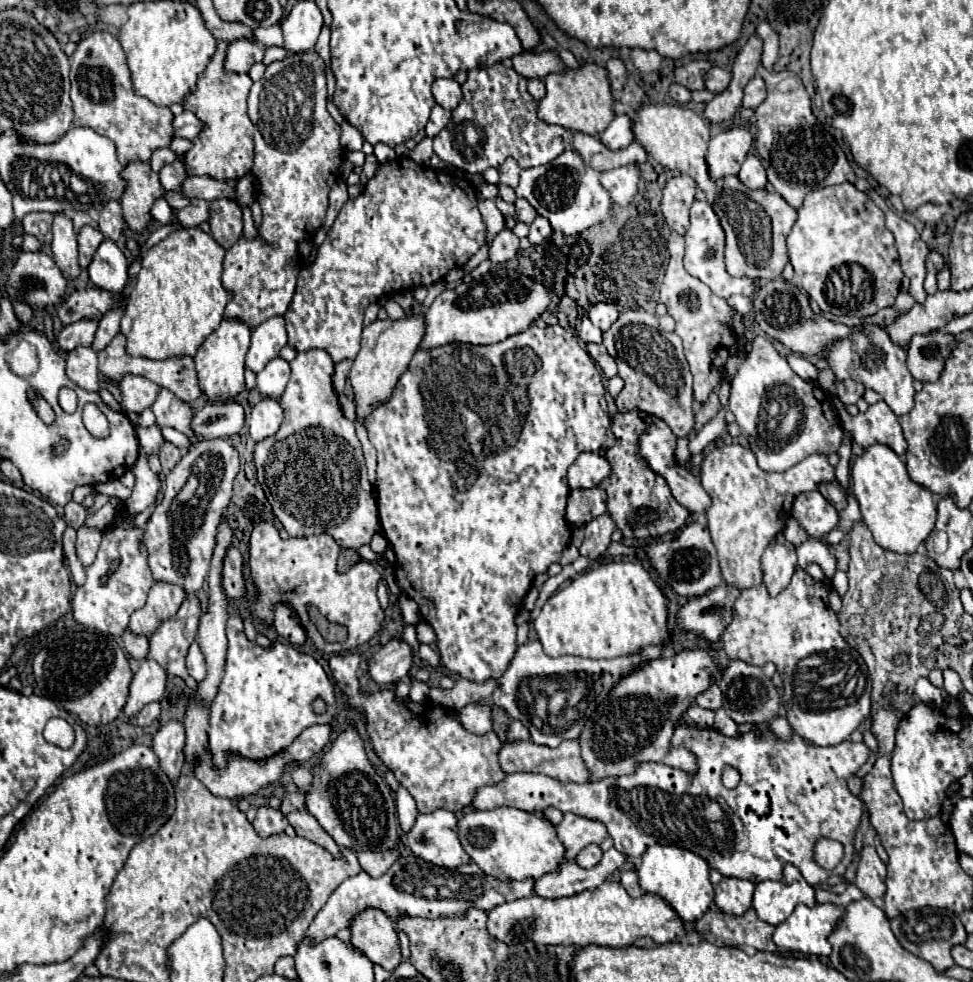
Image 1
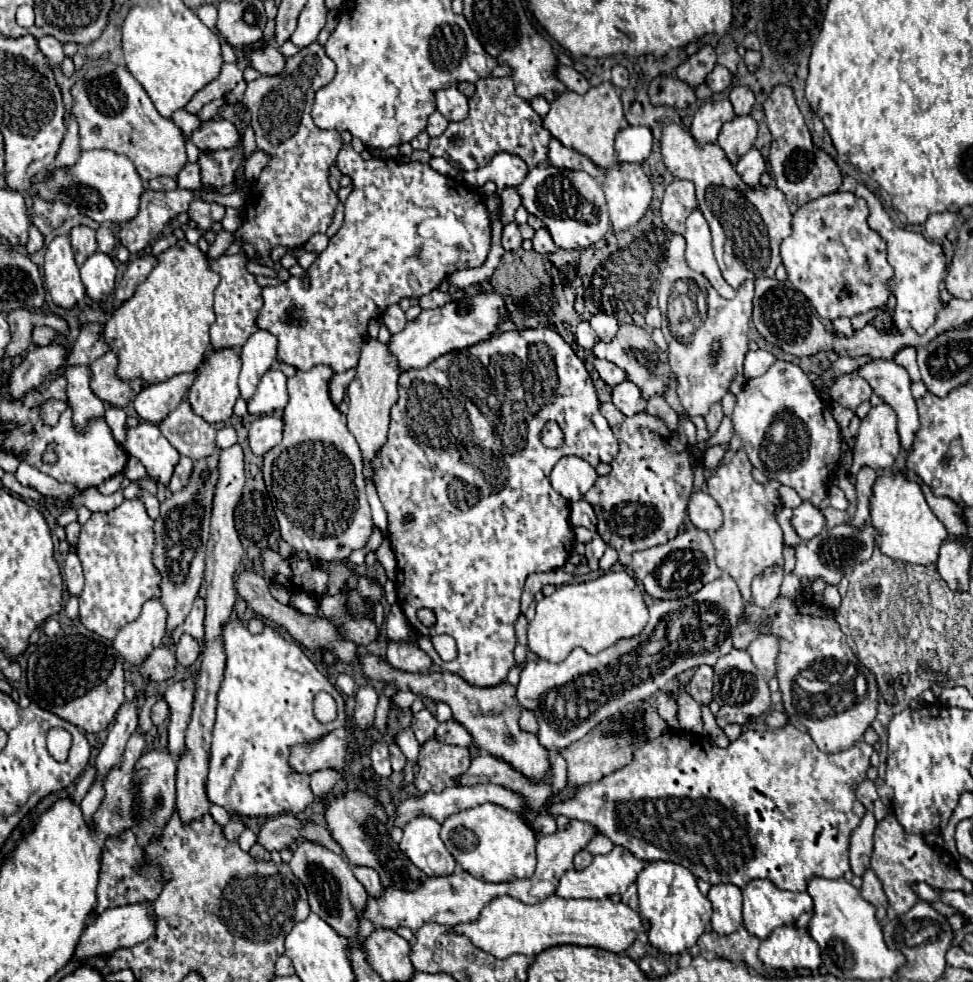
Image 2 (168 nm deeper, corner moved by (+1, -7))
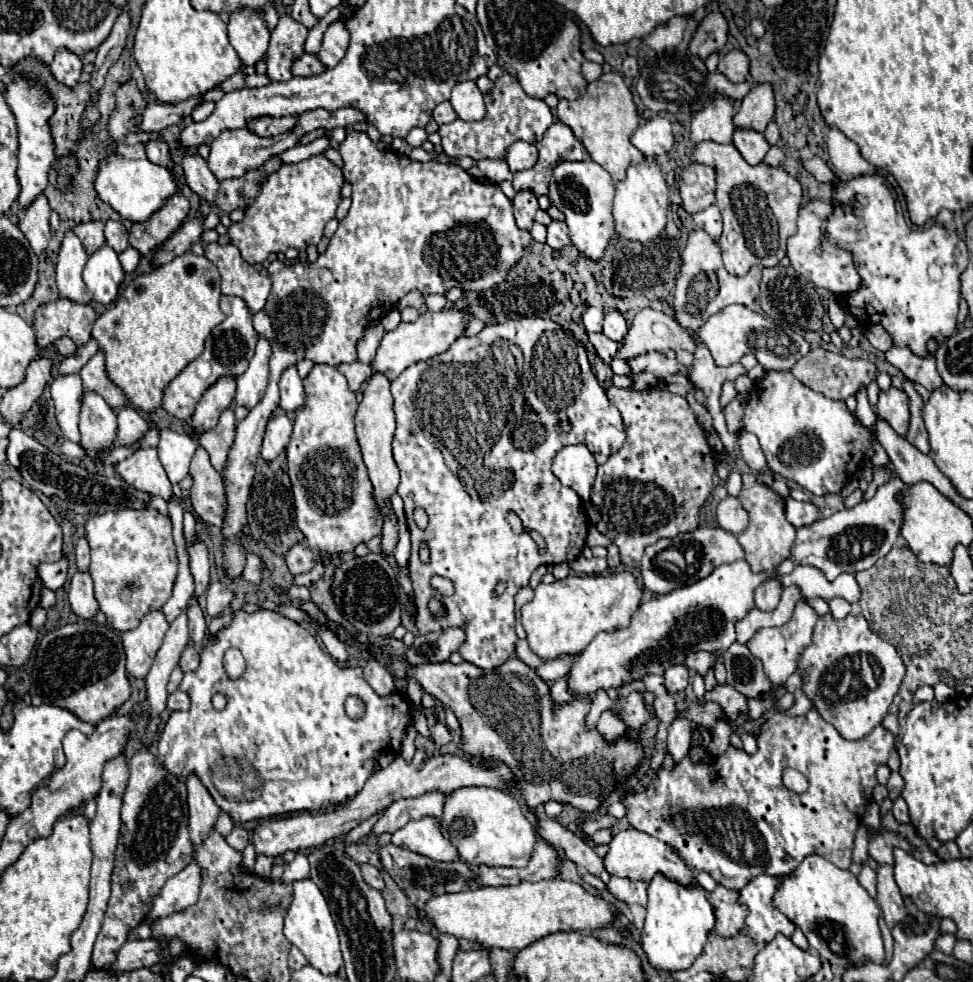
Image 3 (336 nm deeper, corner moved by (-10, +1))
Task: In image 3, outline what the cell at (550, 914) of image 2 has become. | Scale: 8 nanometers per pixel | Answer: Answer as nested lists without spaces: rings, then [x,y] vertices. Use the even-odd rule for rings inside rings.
[[[562,878],[520,882],[516,886],[480,886],[476,890],[440,894],[432,896],[420,912],[434,926],[432,932],[504,950],[526,948],[528,944],[560,930],[590,932],[598,926],[608,926],[614,918],[612,908],[602,898],[588,894],[580,884]]]

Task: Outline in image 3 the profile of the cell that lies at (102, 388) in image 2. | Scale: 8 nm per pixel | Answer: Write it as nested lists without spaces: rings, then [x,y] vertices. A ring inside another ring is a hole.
[[[98,350],[88,360],[88,364],[80,370],[80,378],[82,378],[84,392],[96,392],[96,394],[100,394],[112,410],[118,410],[118,408],[122,408],[122,406],[128,404],[128,398],[120,392],[120,388],[116,388],[108,380],[108,374],[106,374],[106,368],[104,368],[104,352]]]

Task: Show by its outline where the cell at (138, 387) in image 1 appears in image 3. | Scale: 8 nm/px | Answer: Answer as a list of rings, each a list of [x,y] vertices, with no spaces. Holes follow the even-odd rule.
[[[222,294],[220,308],[222,308],[222,312],[226,312],[226,320],[222,324],[218,324],[216,328],[212,328],[210,336],[206,338],[204,352],[196,360],[192,360],[170,382],[170,386],[164,392],[162,408],[170,416],[176,416],[178,420],[190,420],[198,400],[202,398],[202,394],[222,376],[238,378],[240,374],[244,374],[246,368],[248,368],[248,362],[254,356],[254,348],[256,348],[258,336],[256,336],[256,330],[252,328],[252,314],[250,314],[246,302],[240,296],[226,296],[226,294]]]

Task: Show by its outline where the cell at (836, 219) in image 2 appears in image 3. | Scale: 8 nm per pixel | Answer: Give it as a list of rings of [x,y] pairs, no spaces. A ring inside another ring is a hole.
[[[816,200],[800,210],[798,232],[788,240],[788,258],[792,262],[792,268],[806,280],[814,282],[820,288],[826,288],[828,292],[832,292],[836,296],[846,296],[848,292],[852,292],[860,286],[860,276],[852,264],[852,256],[848,256],[848,252],[844,252],[840,246],[824,240],[824,234],[820,228],[822,228],[822,222],[826,220],[826,216],[832,212],[832,208],[834,208],[834,204],[830,200],[828,202]]]

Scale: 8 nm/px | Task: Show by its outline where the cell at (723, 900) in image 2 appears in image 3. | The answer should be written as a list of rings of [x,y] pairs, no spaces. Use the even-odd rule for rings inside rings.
[[[718,884],[716,890],[708,894],[708,900],[716,916],[714,932],[722,938],[736,936],[744,928],[744,916],[746,916],[744,906],[738,904],[738,892]]]

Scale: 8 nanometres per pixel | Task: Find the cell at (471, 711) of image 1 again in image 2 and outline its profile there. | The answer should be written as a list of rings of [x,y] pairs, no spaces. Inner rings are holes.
[[[453,718],[447,722],[441,722],[437,726],[435,738],[441,742],[447,742],[447,744],[457,744],[457,746],[471,746],[473,744],[473,736],[467,732],[467,728],[461,726]]]

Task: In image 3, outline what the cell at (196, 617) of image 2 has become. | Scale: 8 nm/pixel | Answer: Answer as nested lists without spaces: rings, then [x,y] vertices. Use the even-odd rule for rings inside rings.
[[[214,582],[214,584],[210,584],[210,588],[208,588],[208,604],[206,604],[206,610],[208,610],[208,614],[210,616],[220,616],[226,608],[228,608],[228,604],[234,600],[234,592],[232,590],[228,590],[222,582]]]

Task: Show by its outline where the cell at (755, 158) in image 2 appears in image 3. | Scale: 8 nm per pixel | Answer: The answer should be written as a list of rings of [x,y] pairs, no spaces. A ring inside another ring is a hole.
[[[744,128],[734,130],[732,144],[738,148],[738,152],[742,154],[742,158],[748,164],[760,164],[770,148],[764,134],[756,132],[756,130],[744,130]]]

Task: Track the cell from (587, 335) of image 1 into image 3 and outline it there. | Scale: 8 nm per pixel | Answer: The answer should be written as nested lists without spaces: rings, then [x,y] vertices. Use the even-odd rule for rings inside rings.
[[[588,308],[582,316],[586,332],[602,332],[604,324],[604,310],[602,308]]]

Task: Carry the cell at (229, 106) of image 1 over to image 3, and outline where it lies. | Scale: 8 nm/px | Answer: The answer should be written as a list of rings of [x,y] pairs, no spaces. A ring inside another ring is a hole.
[[[202,102],[198,108],[192,110],[192,120],[194,120],[194,122],[206,120],[206,118],[212,114],[212,108],[214,108],[214,102]]]

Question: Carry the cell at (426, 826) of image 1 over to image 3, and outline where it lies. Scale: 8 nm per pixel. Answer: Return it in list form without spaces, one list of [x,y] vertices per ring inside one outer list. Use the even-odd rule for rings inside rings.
[[[434,818],[408,822],[404,828],[396,830],[392,834],[390,842],[394,846],[408,848],[408,850],[428,856],[432,860],[452,862],[458,858],[458,852],[456,852],[456,848],[452,848],[452,842],[444,840],[444,836],[440,836],[440,826],[438,826],[438,820],[434,820]]]

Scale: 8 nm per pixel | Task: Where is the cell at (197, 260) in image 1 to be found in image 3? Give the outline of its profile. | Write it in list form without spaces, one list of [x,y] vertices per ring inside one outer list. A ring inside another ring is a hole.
[[[186,252],[170,264],[162,264],[150,274],[140,274],[128,284],[128,288],[116,298],[114,306],[106,310],[92,328],[92,338],[106,354],[106,372],[114,386],[118,386],[134,408],[144,414],[152,414],[162,406],[164,388],[204,350],[208,332],[224,320],[220,310],[220,288],[216,266],[206,256]]]

